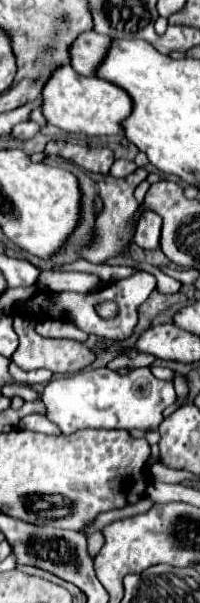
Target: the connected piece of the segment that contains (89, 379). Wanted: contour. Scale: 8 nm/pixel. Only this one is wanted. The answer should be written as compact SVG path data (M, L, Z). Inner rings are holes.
M109 368L83 370L73 376L55 378L43 388L43 404L47 408L47 420L57 424L63 434L73 434L81 428L109 428L109 430L157 430L163 410L175 404L177 394L173 390L173 380L157 380L149 368L131 370L127 374L117 374Z

